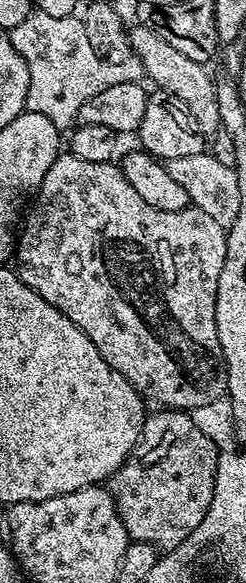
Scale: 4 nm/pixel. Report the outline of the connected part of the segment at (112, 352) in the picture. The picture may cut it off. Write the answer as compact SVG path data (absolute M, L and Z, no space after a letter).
M60 153L49 165L49 173L45 173L45 181L41 181L37 194L26 212L17 235L17 274L19 279L29 285L49 305L57 308L93 345L97 345L97 353L114 371L121 373L125 381L137 389L144 400L151 399L163 409L190 412L197 405L209 405L209 401L224 398L227 389L227 367L223 363L221 341L217 341L217 281L221 281L221 269L225 269L225 253L227 252L227 231L209 217L209 213L201 213L201 209L190 206L176 211L153 209L125 181L122 166L114 162L98 163L85 161L72 153Z

